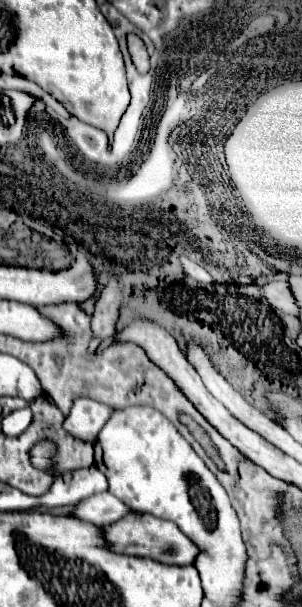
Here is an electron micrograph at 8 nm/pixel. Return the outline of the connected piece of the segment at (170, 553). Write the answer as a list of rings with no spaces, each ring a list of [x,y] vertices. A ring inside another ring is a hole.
[[[130,512],[128,516],[124,516],[124,520],[116,522],[116,524],[108,524],[100,528],[104,532],[104,540],[108,540],[108,544],[112,544],[114,552],[120,554],[128,554],[128,556],[142,556],[142,558],[154,558],[160,560],[162,564],[194,564],[198,548],[194,546],[192,540],[188,540],[180,528],[170,522],[170,520],[160,520],[156,516],[150,514],[138,514],[138,512]]]

